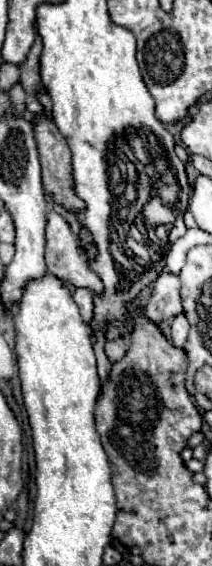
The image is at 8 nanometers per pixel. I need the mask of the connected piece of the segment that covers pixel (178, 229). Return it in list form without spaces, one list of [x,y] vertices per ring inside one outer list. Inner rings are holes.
[[[173,205],[173,213],[175,213],[175,223],[169,229],[169,243],[173,243],[177,237],[181,237],[185,233],[185,225],[183,225],[183,209],[185,205]]]

